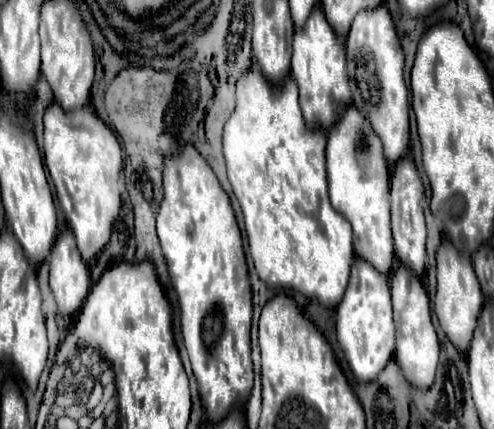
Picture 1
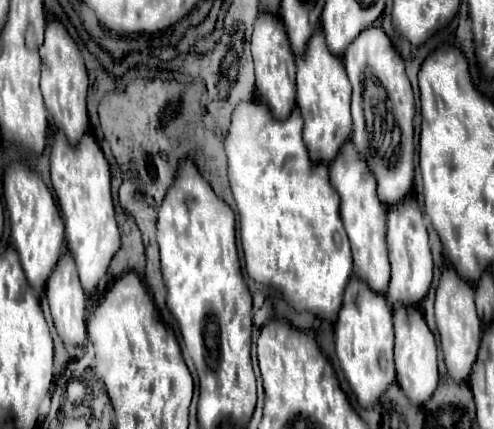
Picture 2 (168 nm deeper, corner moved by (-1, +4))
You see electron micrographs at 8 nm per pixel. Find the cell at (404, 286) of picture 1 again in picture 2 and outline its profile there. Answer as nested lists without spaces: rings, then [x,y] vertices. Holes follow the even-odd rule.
[[[396,304],[394,308],[394,330],[396,330],[396,346],[394,346],[394,360],[396,360],[396,374],[398,384],[414,404],[426,402],[436,386],[438,386],[438,346],[432,330],[428,328],[422,312],[416,306]]]

